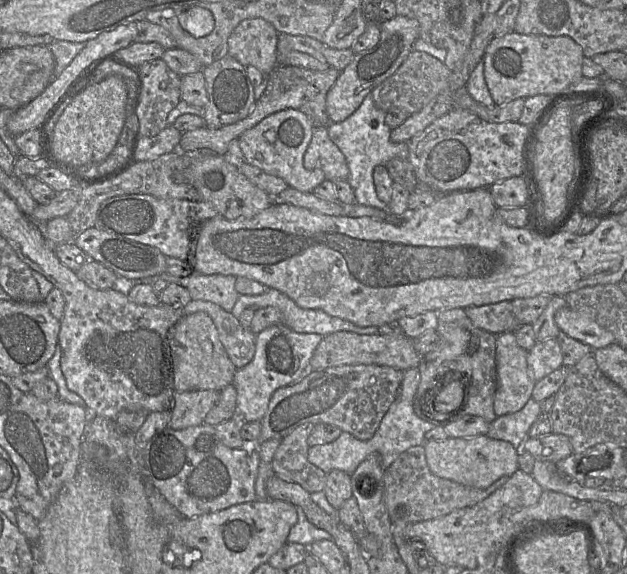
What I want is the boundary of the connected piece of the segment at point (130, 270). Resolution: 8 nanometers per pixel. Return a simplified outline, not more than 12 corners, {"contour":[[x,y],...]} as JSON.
{"contour":[[97,229],[75,236],[83,252],[124,281],[166,272],[151,246]]}

